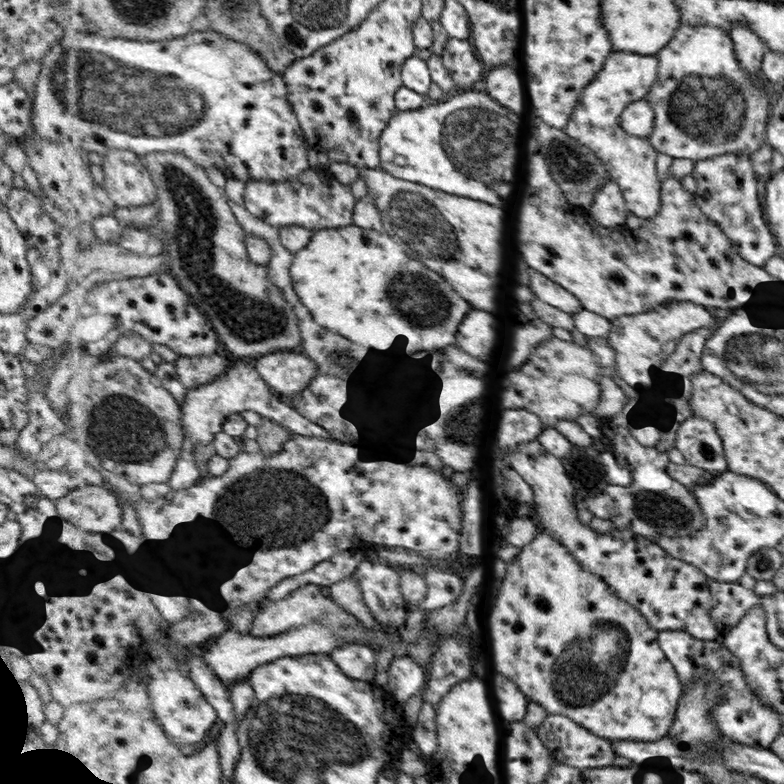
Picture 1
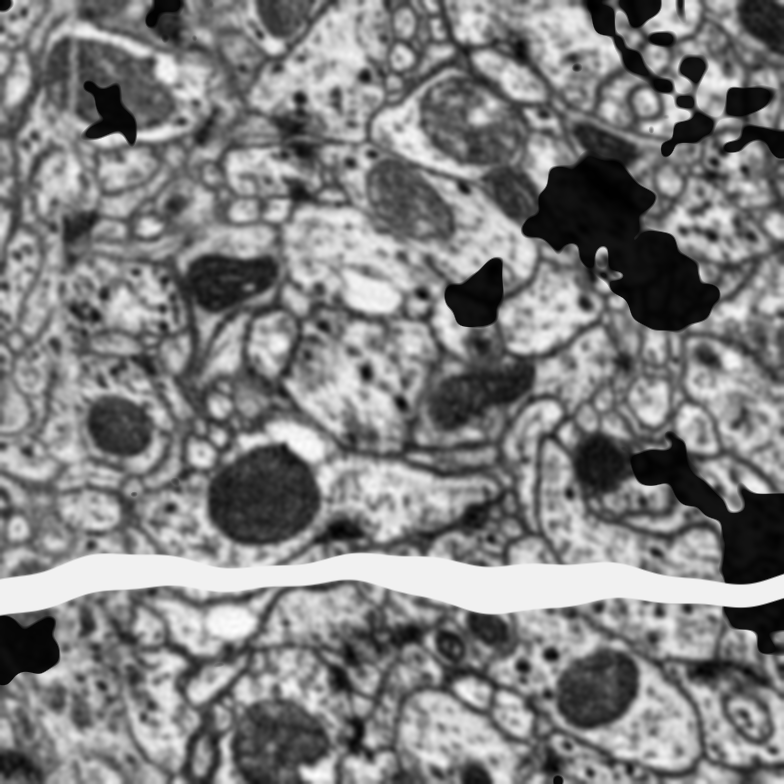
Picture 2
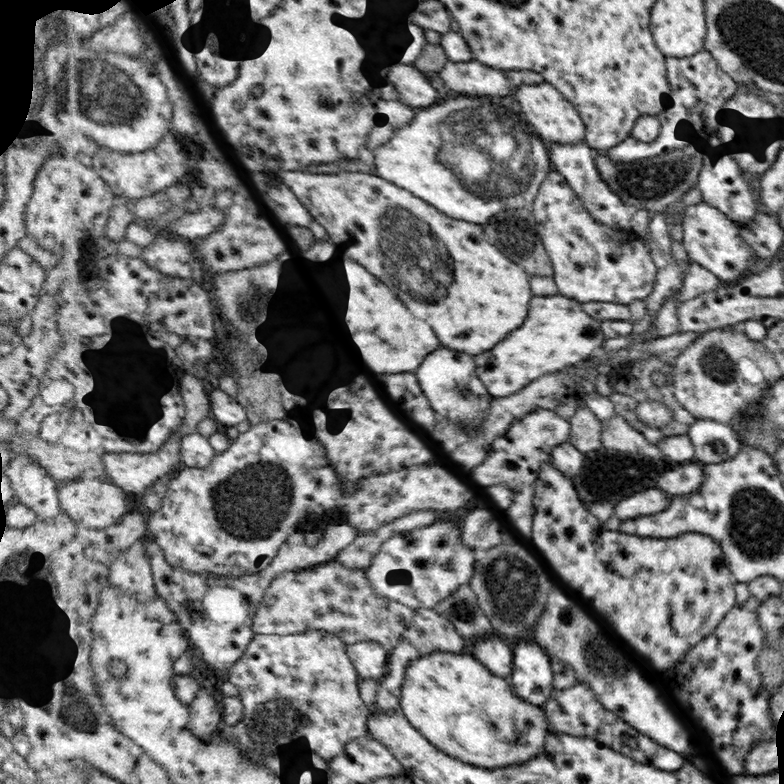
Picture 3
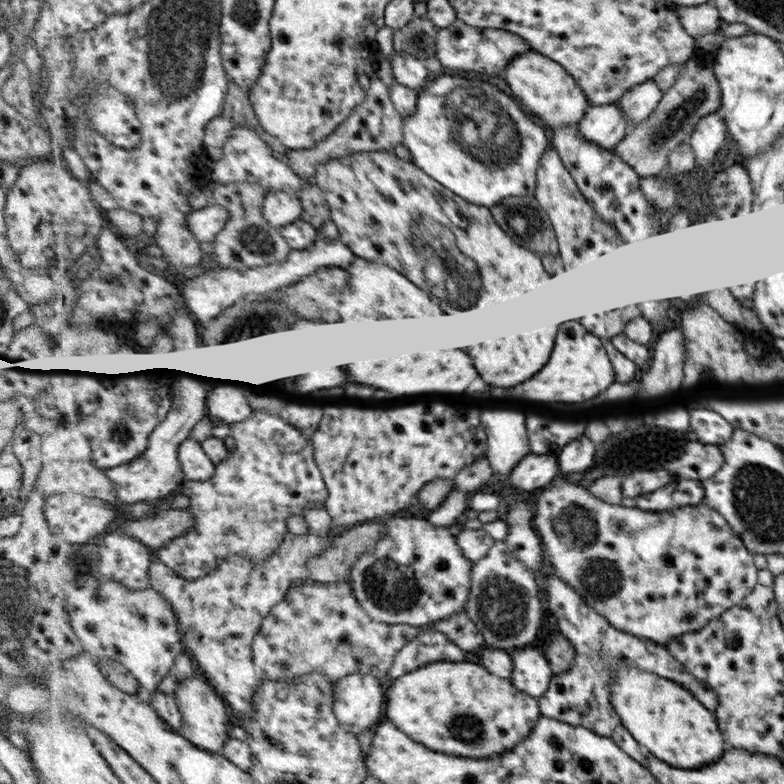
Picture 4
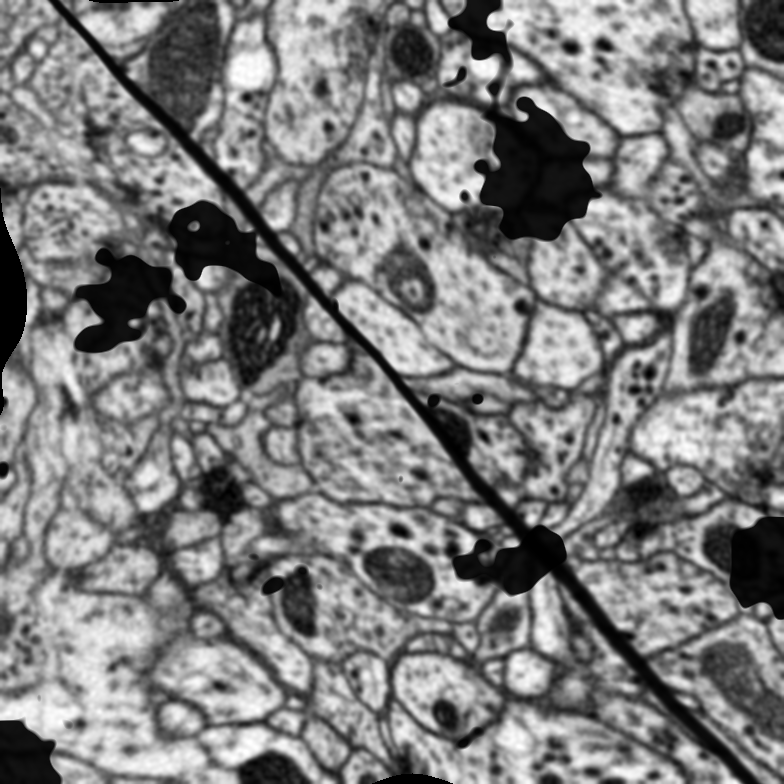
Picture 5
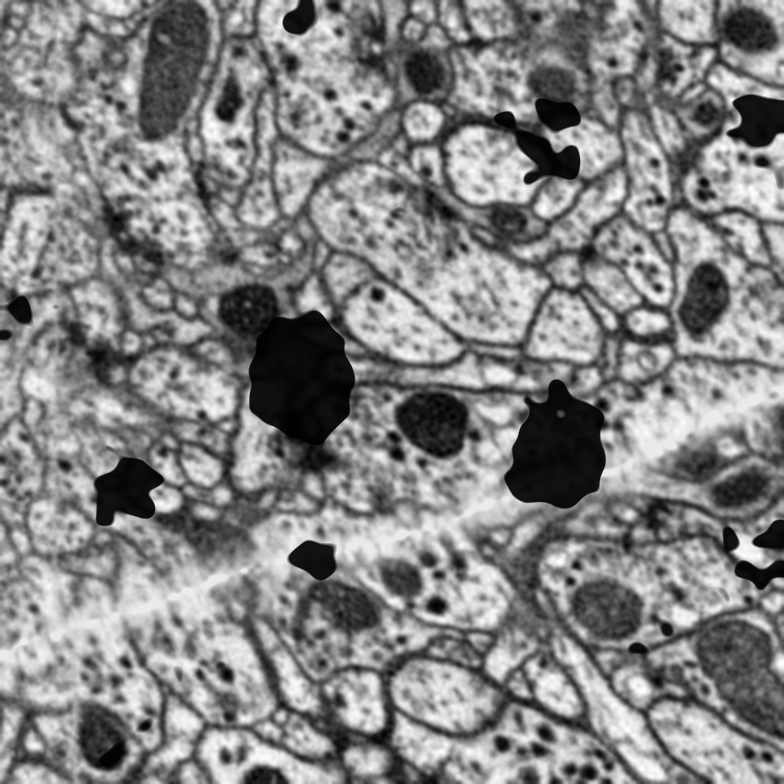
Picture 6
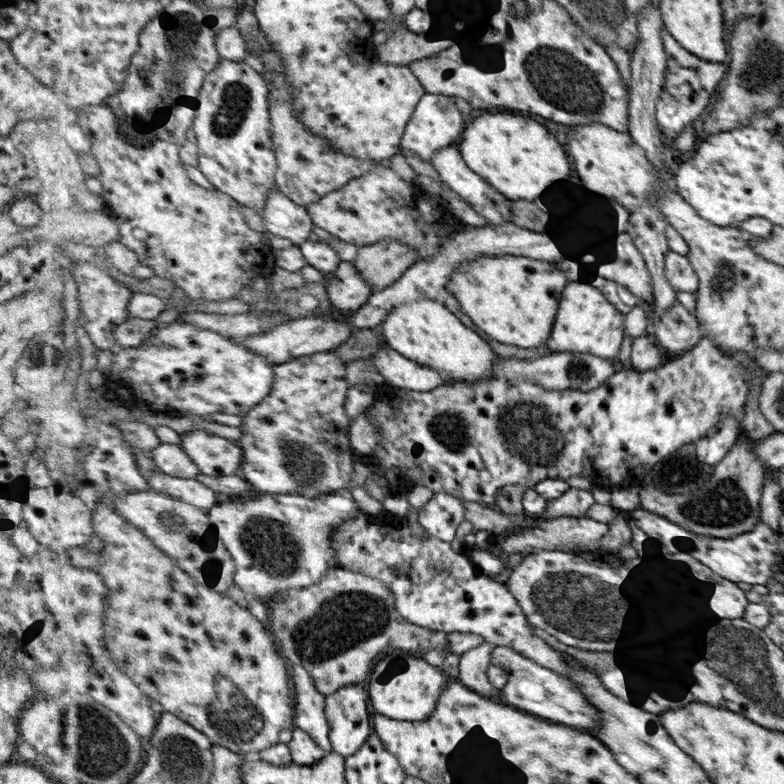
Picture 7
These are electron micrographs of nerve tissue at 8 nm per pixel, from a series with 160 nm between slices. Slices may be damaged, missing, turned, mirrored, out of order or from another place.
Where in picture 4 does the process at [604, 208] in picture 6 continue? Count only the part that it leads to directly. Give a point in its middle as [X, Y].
[643, 101]

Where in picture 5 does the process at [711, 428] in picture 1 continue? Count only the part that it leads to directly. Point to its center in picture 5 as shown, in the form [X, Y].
[686, 481]

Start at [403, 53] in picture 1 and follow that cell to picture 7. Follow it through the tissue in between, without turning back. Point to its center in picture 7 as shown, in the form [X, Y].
[365, 108]

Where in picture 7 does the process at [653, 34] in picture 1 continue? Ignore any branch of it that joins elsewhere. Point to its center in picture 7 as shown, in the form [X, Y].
[692, 16]

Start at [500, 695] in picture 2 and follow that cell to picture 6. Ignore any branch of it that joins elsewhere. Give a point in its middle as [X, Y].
[558, 694]

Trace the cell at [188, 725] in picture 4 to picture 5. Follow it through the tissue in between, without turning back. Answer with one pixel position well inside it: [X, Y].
[223, 673]

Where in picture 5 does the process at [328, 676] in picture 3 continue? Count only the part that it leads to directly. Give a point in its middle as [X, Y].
[335, 699]

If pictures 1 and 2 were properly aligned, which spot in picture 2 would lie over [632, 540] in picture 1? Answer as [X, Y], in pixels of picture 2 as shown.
[629, 535]

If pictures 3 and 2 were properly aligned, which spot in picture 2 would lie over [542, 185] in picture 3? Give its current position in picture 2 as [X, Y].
[531, 153]

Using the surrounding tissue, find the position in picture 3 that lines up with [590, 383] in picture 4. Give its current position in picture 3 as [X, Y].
[580, 348]

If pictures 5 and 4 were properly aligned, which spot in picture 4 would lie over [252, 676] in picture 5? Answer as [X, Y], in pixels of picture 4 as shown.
[219, 703]

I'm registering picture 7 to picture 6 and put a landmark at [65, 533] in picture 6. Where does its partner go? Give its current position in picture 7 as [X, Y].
[68, 522]

